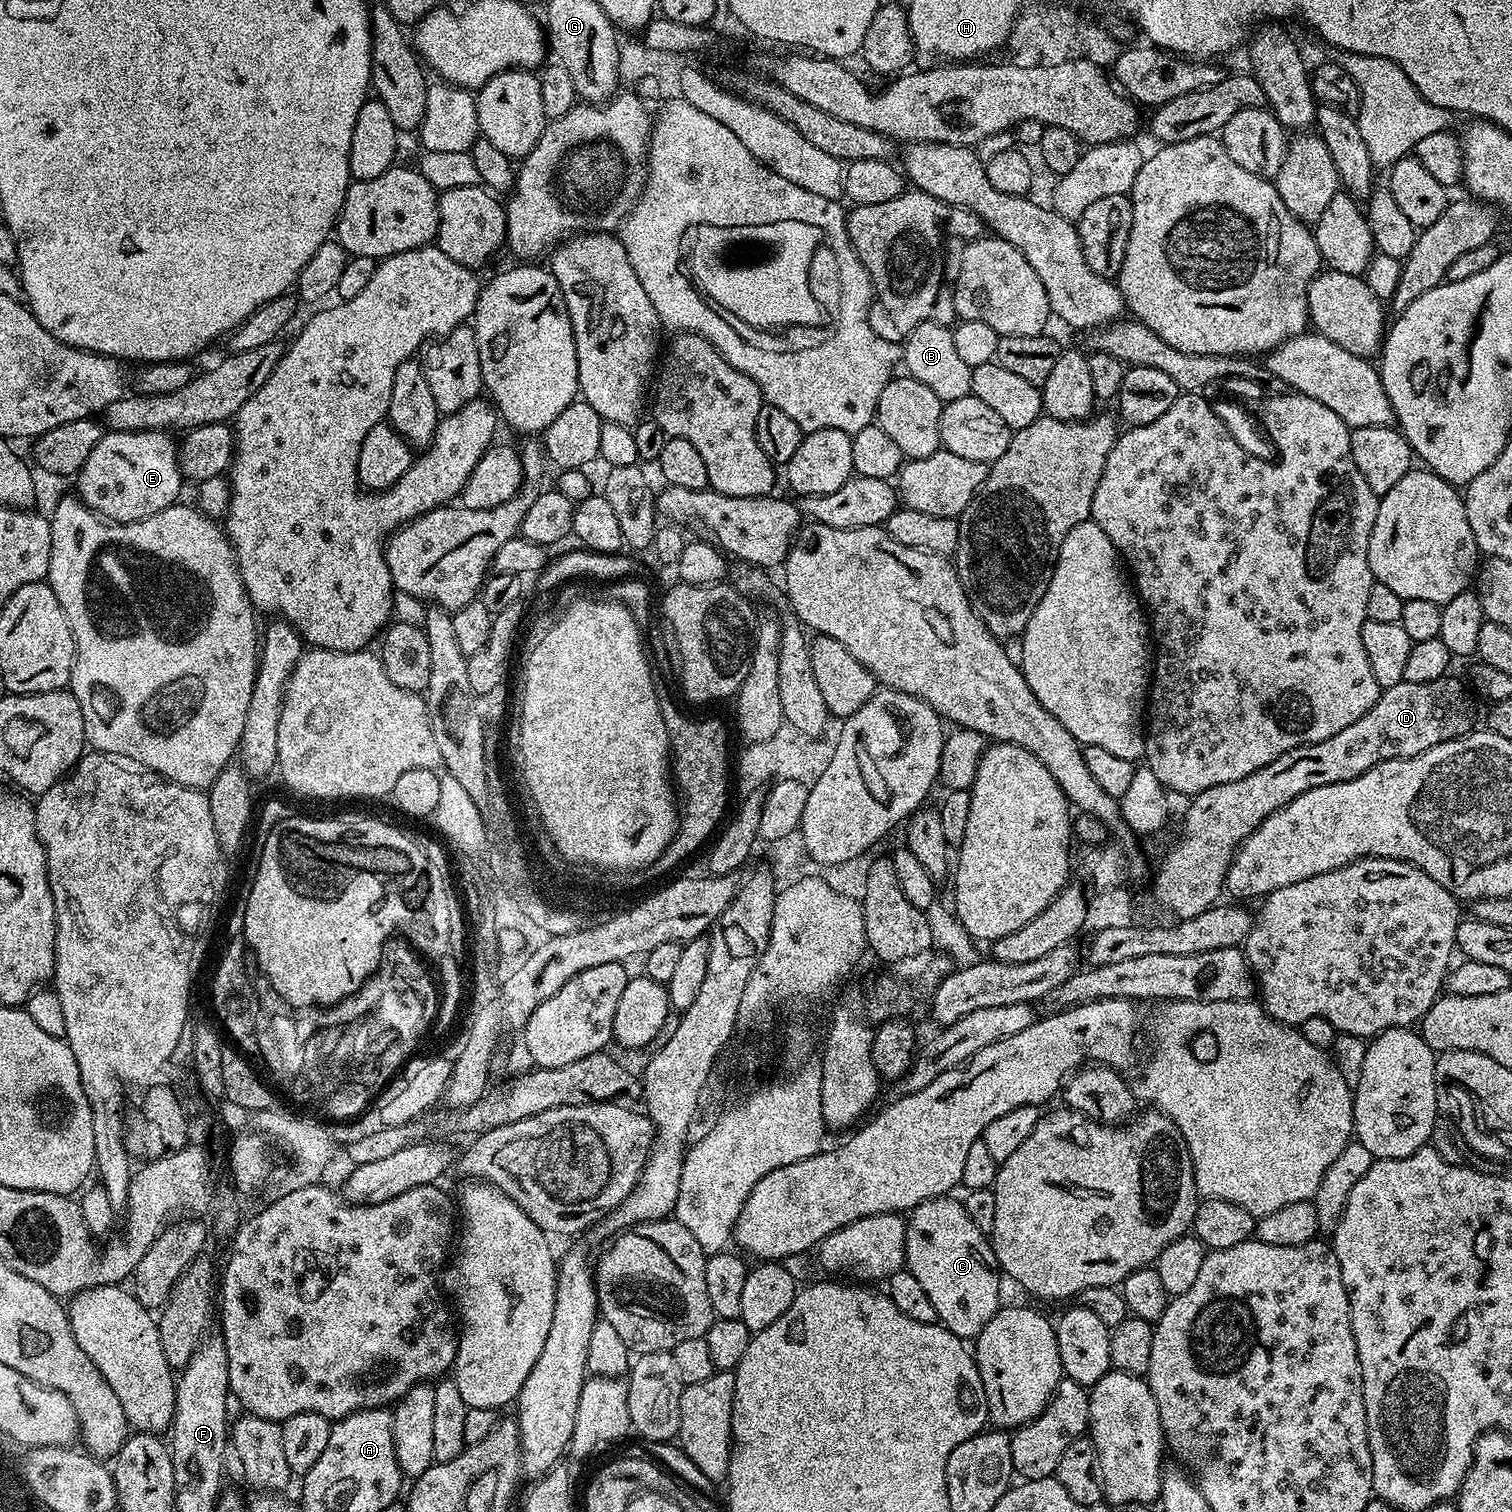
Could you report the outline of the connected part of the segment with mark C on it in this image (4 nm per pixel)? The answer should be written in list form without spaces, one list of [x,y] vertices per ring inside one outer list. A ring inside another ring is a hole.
[[[936,1196],[907,1213],[906,1271],[914,1274],[934,1305],[936,1318],[961,1340],[971,1341],[1002,1306],[1002,1273],[989,1237],[966,1214],[959,1199]]]

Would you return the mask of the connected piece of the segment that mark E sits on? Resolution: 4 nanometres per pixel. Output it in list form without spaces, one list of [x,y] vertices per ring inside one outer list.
[[[105,431],[100,441],[90,451],[85,464],[74,476],[75,491],[82,503],[103,519],[118,524],[132,524],[158,514],[164,508],[181,499],[180,463],[176,461],[177,441],[171,440],[168,432],[113,432]]]

